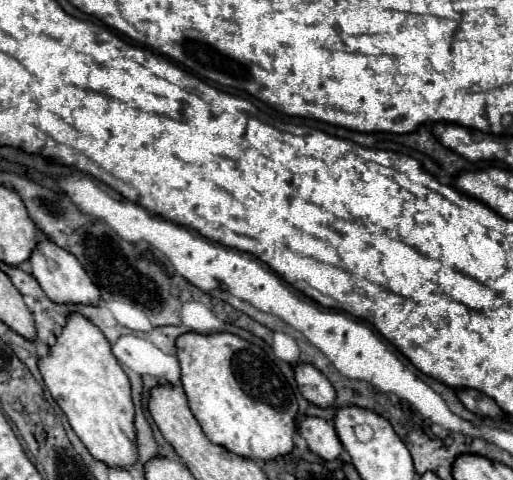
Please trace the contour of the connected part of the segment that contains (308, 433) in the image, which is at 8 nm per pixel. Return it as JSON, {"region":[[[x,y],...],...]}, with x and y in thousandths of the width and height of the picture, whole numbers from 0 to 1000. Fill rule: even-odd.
{"region":[[[600,865],[585,877],[581,894],[585,894],[585,906],[593,910],[593,919],[600,923],[604,940],[612,940],[616,948],[624,948],[628,956],[639,956],[639,960],[663,952],[667,923],[659,919],[659,906],[639,877]]]}

